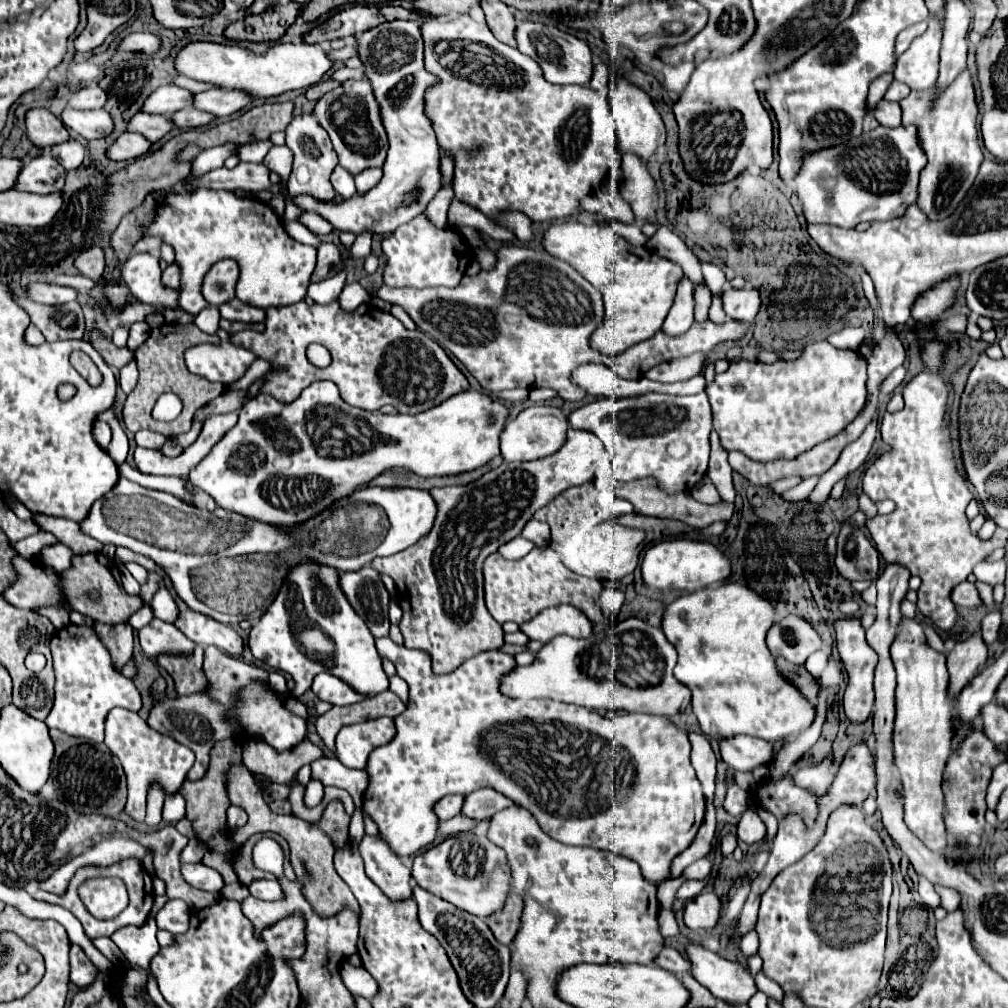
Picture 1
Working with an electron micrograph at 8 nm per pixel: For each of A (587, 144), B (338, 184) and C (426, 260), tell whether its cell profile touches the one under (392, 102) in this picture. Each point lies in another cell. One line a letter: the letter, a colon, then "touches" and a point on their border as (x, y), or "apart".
A: touches (427, 88)
B: touches (348, 197)
C: touches (402, 224)

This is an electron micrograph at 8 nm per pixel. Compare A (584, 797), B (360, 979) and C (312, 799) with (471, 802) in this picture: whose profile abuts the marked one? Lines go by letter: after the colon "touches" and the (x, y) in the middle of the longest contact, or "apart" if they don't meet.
A: touches (496, 790)
B: apart
C: apart

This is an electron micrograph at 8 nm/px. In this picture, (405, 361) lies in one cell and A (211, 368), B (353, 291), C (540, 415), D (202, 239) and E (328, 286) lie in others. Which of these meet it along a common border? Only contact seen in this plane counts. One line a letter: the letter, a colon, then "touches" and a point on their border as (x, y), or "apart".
A: touches (241, 346)
B: touches (354, 309)
C: apart
D: touches (284, 305)
E: touches (323, 304)

